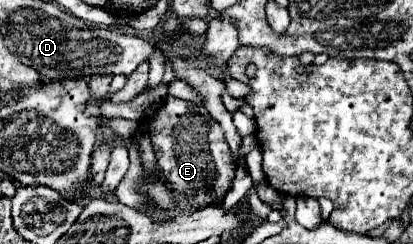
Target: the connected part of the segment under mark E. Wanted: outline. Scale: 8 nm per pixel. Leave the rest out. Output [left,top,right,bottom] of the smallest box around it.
[142,97,236,207]

